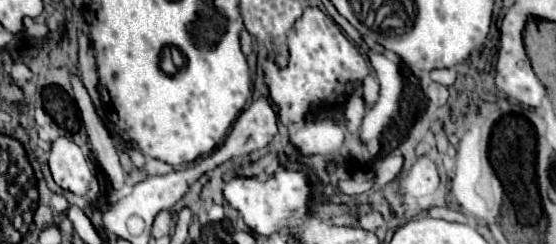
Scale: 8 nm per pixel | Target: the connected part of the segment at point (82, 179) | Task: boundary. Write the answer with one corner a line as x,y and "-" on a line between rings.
66,136
50,142
48,166
54,182
74,194
86,194
88,182
96,180
96,166
92,160

